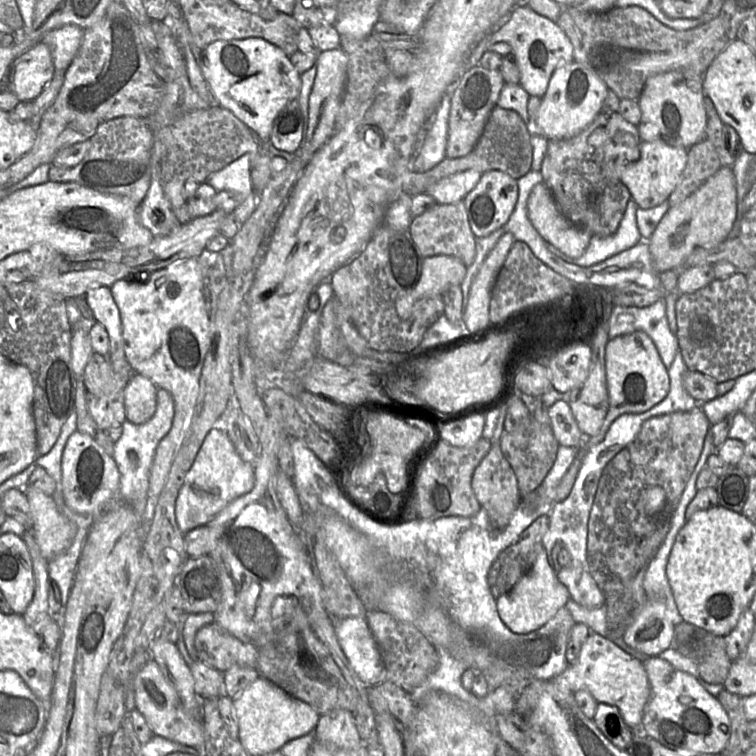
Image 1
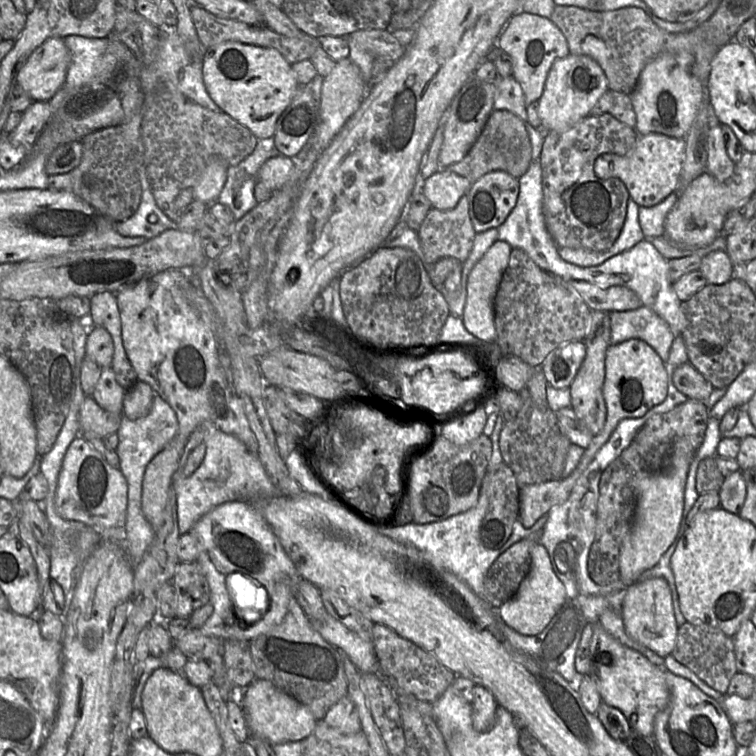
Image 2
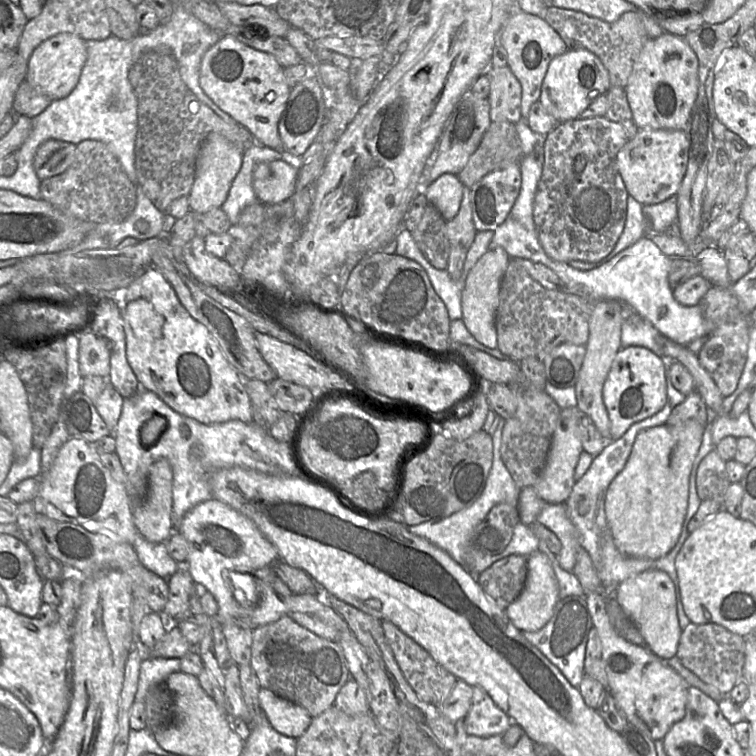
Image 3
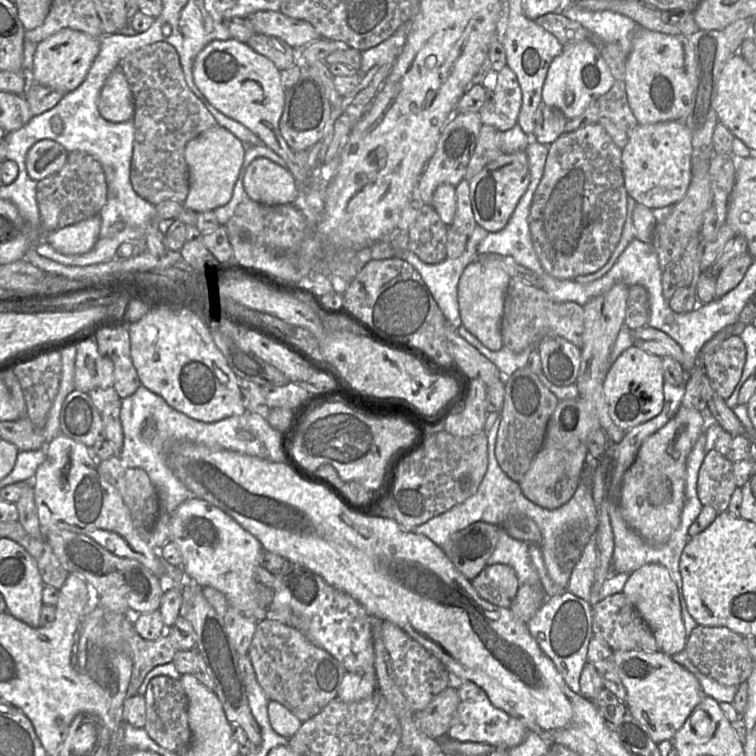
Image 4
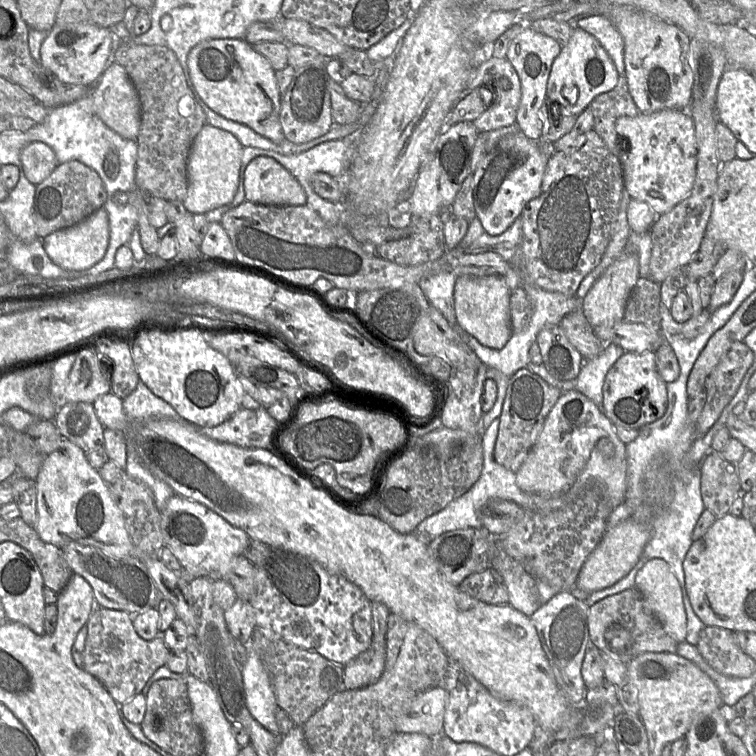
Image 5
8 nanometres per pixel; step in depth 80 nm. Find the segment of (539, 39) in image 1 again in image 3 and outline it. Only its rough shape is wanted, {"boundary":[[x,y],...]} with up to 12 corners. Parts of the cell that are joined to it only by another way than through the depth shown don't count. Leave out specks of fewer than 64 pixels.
{"boundary":[[517,6],[500,35],[527,120],[550,62],[568,48]]}

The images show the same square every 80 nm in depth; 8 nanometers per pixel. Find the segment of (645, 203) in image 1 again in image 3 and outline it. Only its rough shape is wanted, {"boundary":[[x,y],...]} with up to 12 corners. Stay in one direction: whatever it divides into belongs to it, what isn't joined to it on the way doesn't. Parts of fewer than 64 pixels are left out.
{"boundary":[[640,128],[616,169],[642,205],[676,195],[689,142],[683,129]]}

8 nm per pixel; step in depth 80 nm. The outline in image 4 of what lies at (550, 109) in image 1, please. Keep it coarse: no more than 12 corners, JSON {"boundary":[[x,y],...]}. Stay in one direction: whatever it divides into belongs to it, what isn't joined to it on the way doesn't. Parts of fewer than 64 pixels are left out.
{"boundary":[[591,40],[552,60],[542,102],[574,119],[615,81]]}

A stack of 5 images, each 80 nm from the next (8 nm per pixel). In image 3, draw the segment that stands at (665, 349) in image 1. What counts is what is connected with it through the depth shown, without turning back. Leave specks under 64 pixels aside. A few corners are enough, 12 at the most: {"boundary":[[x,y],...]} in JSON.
{"boundary":[[635,311],[621,325],[621,346],[663,357],[663,335]]}

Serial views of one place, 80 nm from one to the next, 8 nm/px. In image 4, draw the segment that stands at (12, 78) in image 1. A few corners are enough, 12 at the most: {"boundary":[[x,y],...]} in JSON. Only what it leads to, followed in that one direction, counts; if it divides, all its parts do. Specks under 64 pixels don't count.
{"boundary":[[64,28],[40,42],[30,78],[63,93],[85,80],[101,38]]}

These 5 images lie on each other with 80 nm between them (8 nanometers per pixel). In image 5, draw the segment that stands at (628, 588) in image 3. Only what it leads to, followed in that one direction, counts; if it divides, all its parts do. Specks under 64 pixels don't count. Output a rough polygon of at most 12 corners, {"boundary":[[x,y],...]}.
{"boundary":[[648,559],[634,588],[678,643],[686,640],[681,587],[669,564]]}

